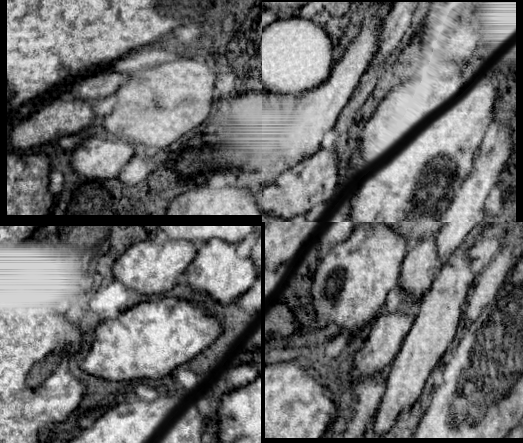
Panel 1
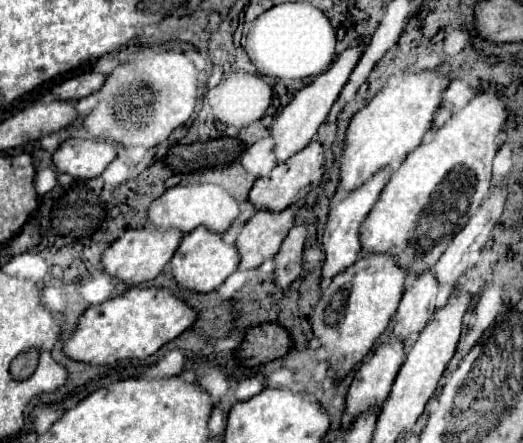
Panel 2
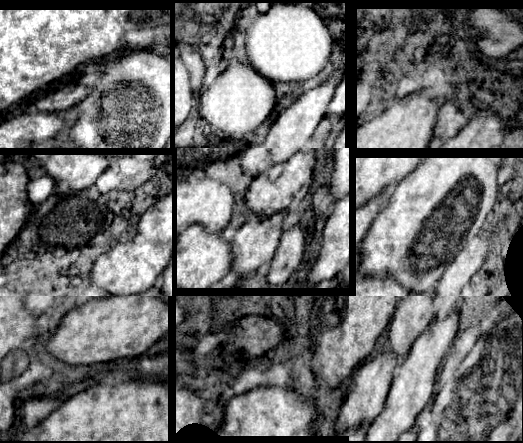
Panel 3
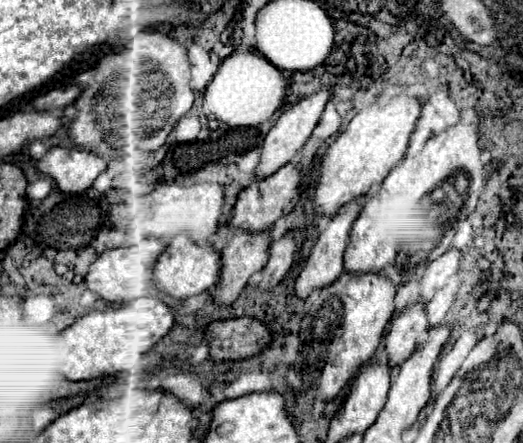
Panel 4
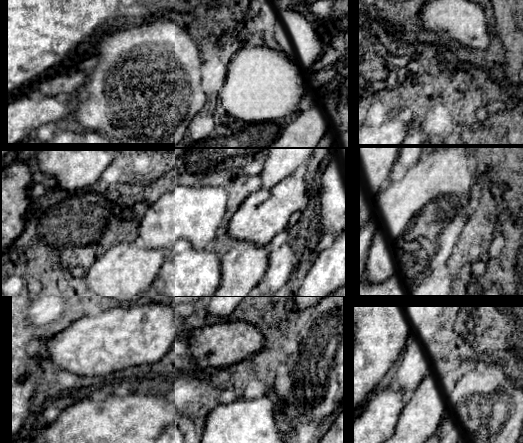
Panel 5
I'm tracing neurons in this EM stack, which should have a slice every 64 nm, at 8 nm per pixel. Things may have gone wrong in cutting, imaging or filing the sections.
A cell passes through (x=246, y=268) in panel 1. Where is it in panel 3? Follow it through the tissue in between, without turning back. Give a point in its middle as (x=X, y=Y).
(x=200, y=260)

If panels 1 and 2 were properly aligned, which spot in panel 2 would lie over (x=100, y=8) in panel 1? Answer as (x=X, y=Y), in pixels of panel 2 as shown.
(x=91, y=7)

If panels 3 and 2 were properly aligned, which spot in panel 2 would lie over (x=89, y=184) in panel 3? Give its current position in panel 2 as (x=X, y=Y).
(x=91, y=177)

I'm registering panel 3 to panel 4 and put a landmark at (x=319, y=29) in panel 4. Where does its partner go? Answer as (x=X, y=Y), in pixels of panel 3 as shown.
(x=316, y=38)

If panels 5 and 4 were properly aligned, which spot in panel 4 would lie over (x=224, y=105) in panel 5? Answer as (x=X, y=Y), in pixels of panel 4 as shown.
(x=210, y=108)

